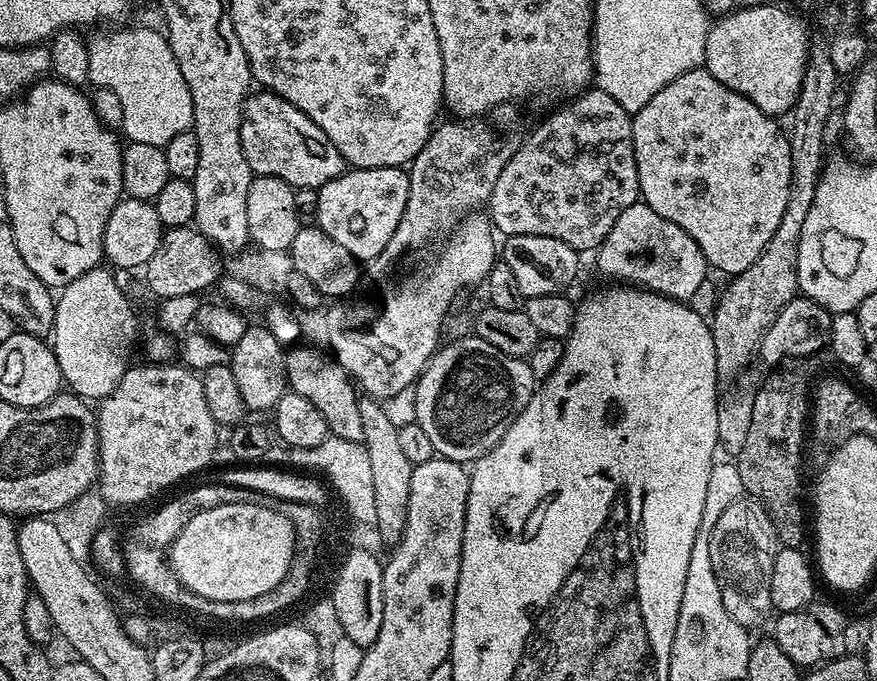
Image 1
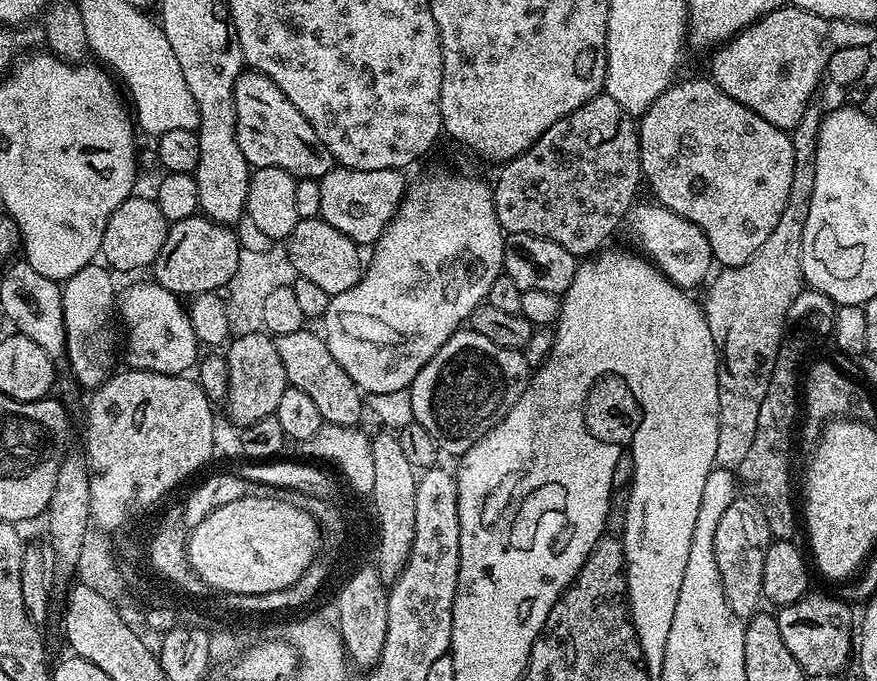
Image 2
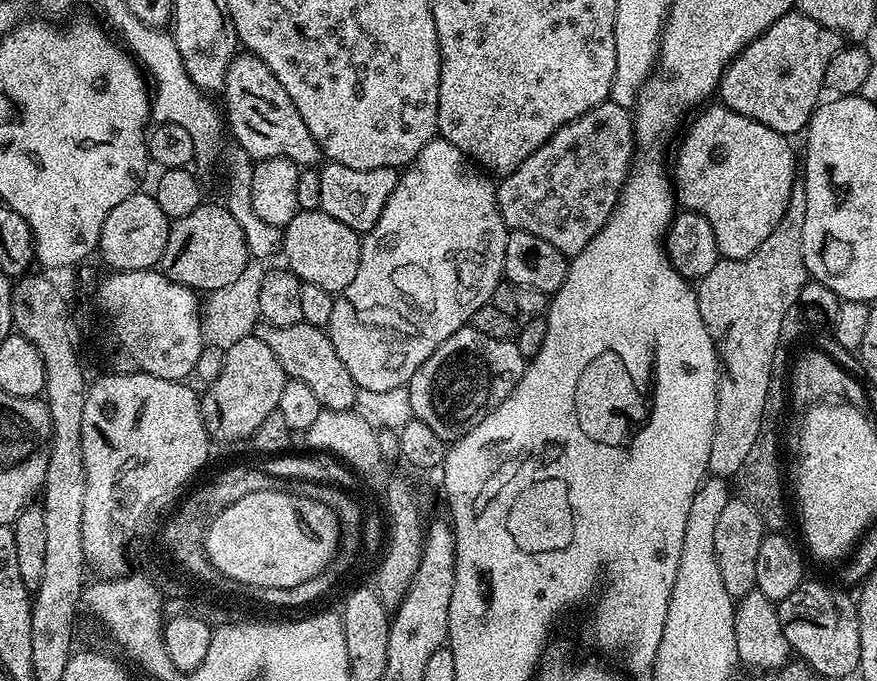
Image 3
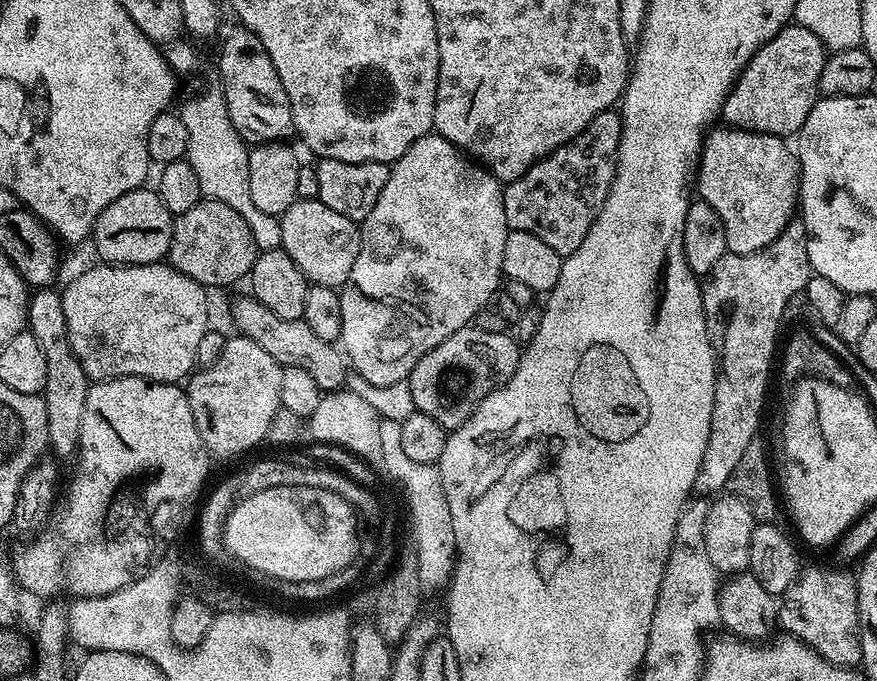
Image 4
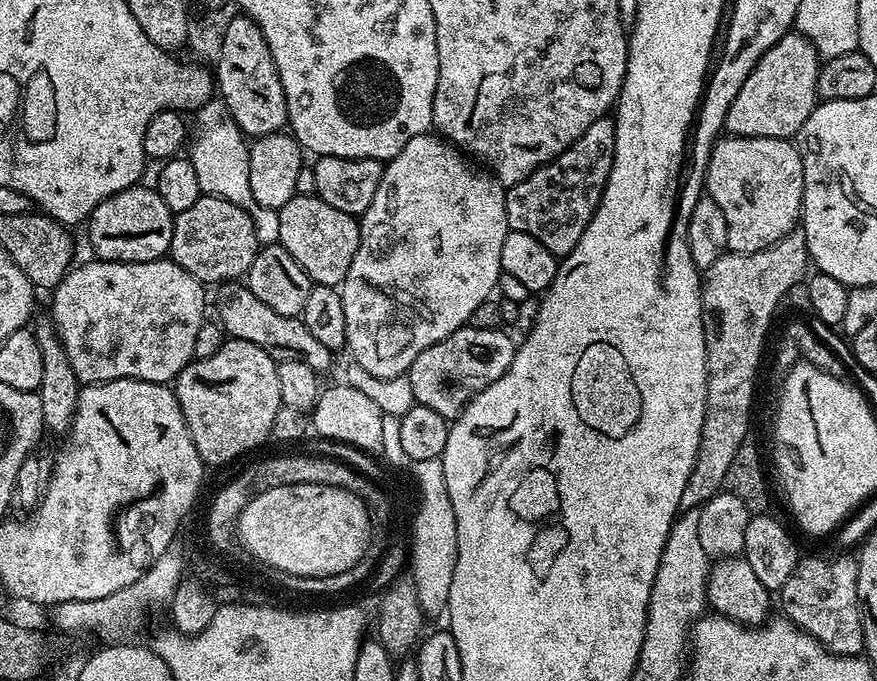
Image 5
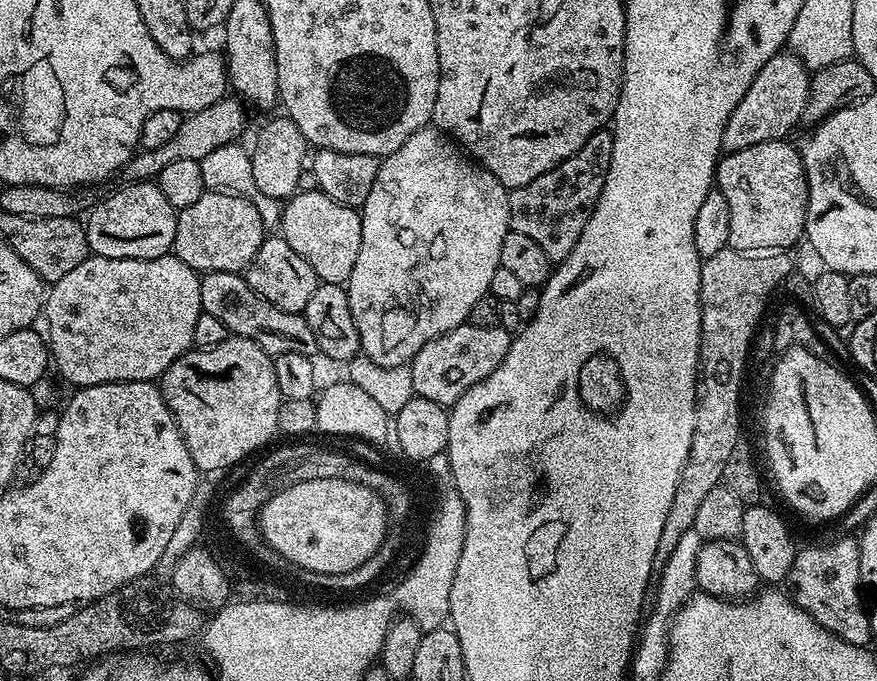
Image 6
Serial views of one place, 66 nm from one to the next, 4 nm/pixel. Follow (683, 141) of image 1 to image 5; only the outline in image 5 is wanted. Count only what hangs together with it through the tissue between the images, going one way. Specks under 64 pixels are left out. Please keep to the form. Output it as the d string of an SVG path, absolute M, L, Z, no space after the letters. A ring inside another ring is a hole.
M721 135L706 166L704 192L726 214L729 252L754 254L771 248L802 220L804 171L800 150L792 140Z

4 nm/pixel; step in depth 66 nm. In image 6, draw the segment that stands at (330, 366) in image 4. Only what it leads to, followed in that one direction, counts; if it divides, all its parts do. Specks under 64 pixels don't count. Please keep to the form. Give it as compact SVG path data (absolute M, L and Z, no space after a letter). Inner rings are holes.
M239 272L203 273L200 276L200 307L220 319L222 326L226 326L231 335L253 340L273 358L282 354L317 355L314 330L310 330L305 316L299 312L278 310L274 302L266 302L266 298L254 294L247 279Z

